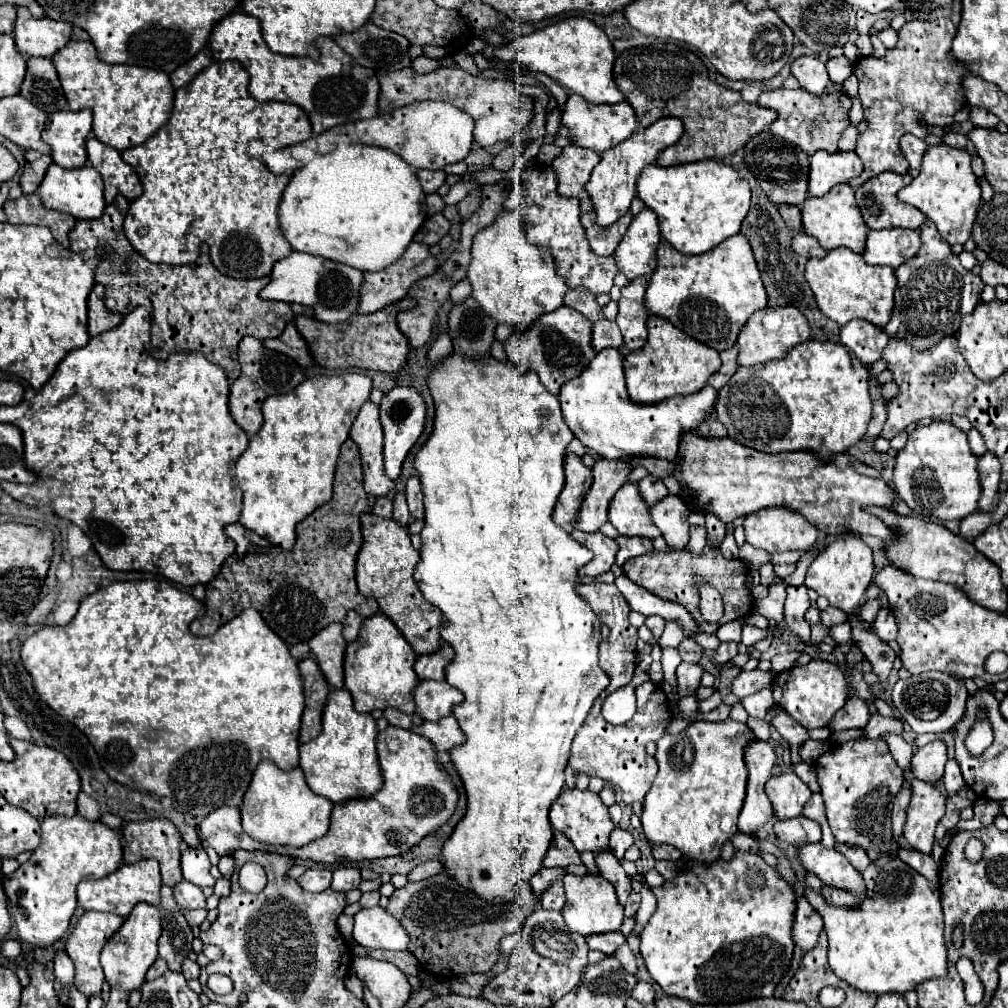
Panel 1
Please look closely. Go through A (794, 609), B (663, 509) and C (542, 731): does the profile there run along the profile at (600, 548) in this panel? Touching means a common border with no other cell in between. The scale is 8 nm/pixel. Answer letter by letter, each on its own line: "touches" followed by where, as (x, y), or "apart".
A: apart
B: apart
C: touches (587, 561)

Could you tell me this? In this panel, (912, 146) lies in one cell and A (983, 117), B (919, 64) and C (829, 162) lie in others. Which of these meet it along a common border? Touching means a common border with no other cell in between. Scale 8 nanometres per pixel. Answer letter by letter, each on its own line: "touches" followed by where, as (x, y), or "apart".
A: apart
B: touches (901, 149)
C: apart

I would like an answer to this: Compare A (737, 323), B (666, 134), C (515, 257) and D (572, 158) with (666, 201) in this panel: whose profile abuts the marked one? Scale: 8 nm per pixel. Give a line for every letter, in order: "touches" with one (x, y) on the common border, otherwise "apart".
A: touches (701, 253)
B: touches (640, 175)
C: apart
D: apart

